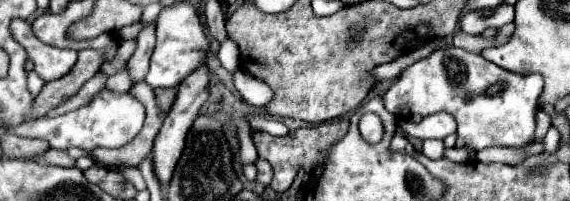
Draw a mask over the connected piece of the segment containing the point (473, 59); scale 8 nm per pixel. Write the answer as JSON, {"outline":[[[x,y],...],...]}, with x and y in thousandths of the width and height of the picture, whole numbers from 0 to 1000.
{"outline":[[[786,234],[765,244],[754,284],[712,333],[674,463],[674,532],[698,592],[782,552],[800,592],[800,662],[818,701],[818,731],[842,751],[853,731],[919,731],[933,711],[947,463],[951,373],[905,373],[853,303],[842,264]]]}

